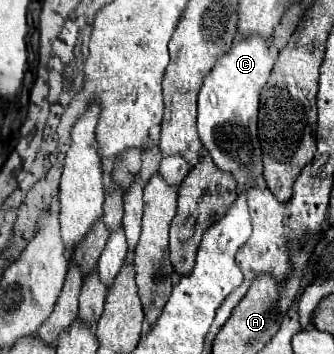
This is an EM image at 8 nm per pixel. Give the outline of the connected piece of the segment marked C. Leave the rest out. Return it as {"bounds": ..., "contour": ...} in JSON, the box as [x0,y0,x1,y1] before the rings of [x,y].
{"bounds":[198,34,274,186],"contour":[[[250,34],[246,38],[238,38],[232,48],[216,60],[214,70],[210,70],[198,94],[200,140],[210,152],[214,164],[220,170],[234,174],[238,184],[248,186],[254,178],[262,176],[262,156],[256,128],[258,104],[274,62],[274,54],[270,54],[268,40],[264,36]]]}

